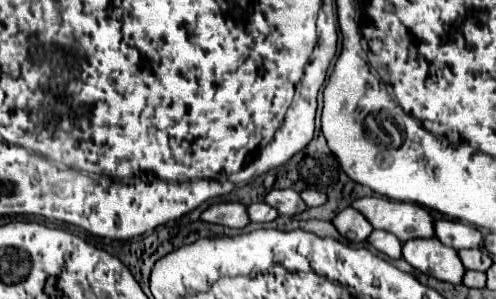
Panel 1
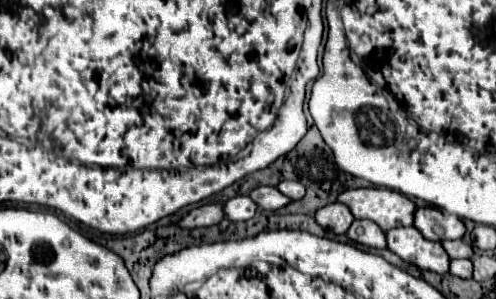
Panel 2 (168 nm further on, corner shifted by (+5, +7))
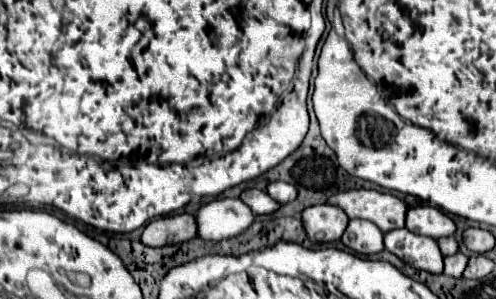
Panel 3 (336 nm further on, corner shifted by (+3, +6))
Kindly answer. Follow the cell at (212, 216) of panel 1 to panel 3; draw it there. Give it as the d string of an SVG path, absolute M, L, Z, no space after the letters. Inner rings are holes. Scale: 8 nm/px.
M180 214L180 216L168 216L168 218L152 220L144 228L140 240L146 246L160 248L160 246L166 246L166 244L178 244L178 242L192 240L194 236L196 236L194 216Z

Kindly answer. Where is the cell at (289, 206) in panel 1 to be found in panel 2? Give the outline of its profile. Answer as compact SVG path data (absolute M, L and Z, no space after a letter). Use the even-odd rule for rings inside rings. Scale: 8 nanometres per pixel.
M256 187L252 193L250 193L252 201L258 203L262 209L268 209L268 211L276 211L276 209L282 209L290 203L290 199L282 193L278 193L276 187Z

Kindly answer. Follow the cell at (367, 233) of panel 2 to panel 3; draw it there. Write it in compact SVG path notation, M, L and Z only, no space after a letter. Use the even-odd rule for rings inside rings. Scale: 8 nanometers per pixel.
M350 220L342 234L342 244L358 254L376 254L384 250L380 228L368 220Z

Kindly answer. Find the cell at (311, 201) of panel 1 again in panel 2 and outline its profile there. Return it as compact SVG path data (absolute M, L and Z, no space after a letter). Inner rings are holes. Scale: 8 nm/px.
M282 181L282 183L278 185L278 189L280 189L286 197L290 197L292 201L302 199L304 193L306 193L306 187L304 187L302 183L298 183L298 181Z

